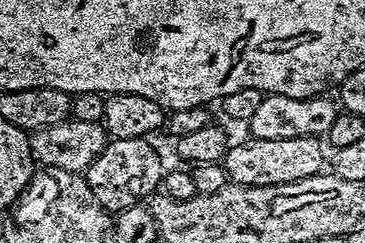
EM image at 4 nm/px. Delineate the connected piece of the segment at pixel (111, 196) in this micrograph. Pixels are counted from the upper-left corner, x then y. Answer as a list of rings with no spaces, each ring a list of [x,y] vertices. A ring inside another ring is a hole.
[[[150,138],[142,139],[111,139],[105,149],[89,165],[85,178],[89,189],[93,189],[93,197],[108,213],[121,209],[129,209],[133,205],[150,200],[160,190],[165,174],[163,159],[155,152]]]

